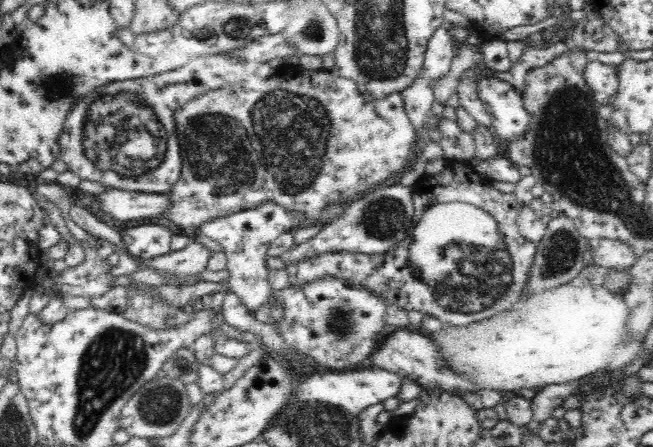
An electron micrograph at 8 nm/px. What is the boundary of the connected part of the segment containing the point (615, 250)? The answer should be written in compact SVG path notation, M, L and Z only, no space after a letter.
M600 239L591 247L592 260L598 266L627 270L637 259L630 245L612 239Z

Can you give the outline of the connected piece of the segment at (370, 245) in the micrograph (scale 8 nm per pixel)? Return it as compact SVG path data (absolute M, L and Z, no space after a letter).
M388 186L366 193L360 200L349 202L343 214L336 220L322 225L319 232L306 242L294 244L279 258L284 268L313 256L336 251L362 254L380 254L402 242L415 225L415 203L413 188L406 186Z

